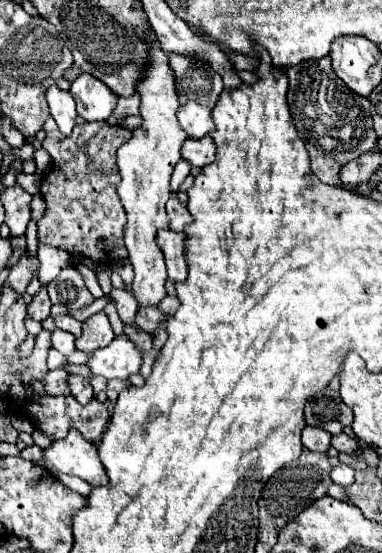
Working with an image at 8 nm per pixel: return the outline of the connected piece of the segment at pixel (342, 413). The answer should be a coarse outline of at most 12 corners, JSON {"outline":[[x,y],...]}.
{"outline":[[332,388],[306,404],[306,424],[334,436],[354,414]]}

